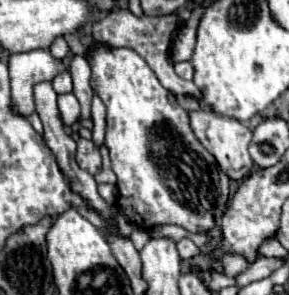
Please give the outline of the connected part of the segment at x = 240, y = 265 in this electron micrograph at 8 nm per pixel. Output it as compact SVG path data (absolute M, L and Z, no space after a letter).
M226 254L222 258L223 274L234 277L245 272L249 268L249 262L238 254Z

